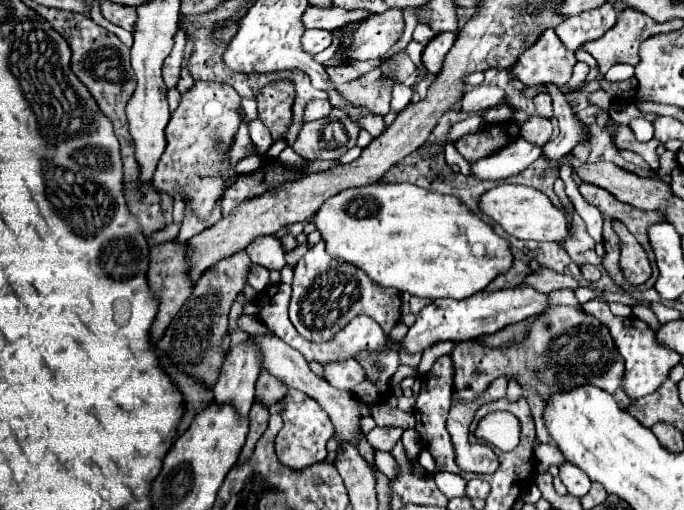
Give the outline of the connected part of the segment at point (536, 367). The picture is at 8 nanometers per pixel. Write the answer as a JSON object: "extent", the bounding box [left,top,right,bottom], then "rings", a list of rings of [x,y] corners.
{"extent":[451,307,635,411],"rings":[[[551,307],[543,315],[539,315],[525,331],[525,337],[521,343],[515,345],[505,345],[505,347],[487,347],[479,339],[469,339],[469,341],[455,341],[455,349],[451,351],[451,361],[453,361],[453,399],[471,403],[479,397],[481,391],[487,389],[487,385],[493,383],[497,377],[507,377],[515,379],[519,385],[535,391],[543,401],[549,401],[555,391],[569,391],[571,387],[581,387],[581,385],[595,385],[601,387],[603,391],[609,391],[617,405],[627,411],[635,399],[631,399],[623,391],[623,375],[625,375],[625,361],[619,355],[609,329],[595,319],[593,315],[587,315],[583,309],[577,307]]]}

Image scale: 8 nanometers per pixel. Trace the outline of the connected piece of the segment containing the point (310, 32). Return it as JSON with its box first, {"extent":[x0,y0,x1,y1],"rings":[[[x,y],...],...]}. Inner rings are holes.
{"extent":[301,29,333,55],"rings":[[[307,29],[301,43],[303,43],[303,49],[311,55],[317,55],[319,51],[327,49],[333,41],[333,33],[331,31],[323,31],[323,29]]]}

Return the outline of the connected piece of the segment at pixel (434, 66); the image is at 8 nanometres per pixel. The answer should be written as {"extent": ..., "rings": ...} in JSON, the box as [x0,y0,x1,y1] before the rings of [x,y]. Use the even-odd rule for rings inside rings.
{"extent":[423,33,457,75],"rings":[[[439,33],[435,39],[429,41],[429,45],[423,51],[423,65],[427,67],[429,73],[437,75],[441,71],[441,63],[447,55],[447,51],[451,49],[451,45],[455,43],[457,33]]]}

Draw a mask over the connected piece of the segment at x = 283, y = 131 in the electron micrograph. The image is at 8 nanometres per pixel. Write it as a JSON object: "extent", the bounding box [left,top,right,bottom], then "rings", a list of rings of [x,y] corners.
{"extent":[257,79,295,143],"rings":[[[277,79],[257,93],[259,119],[271,131],[273,143],[285,139],[287,135],[287,129],[293,119],[293,101],[295,89],[289,79]]]}

